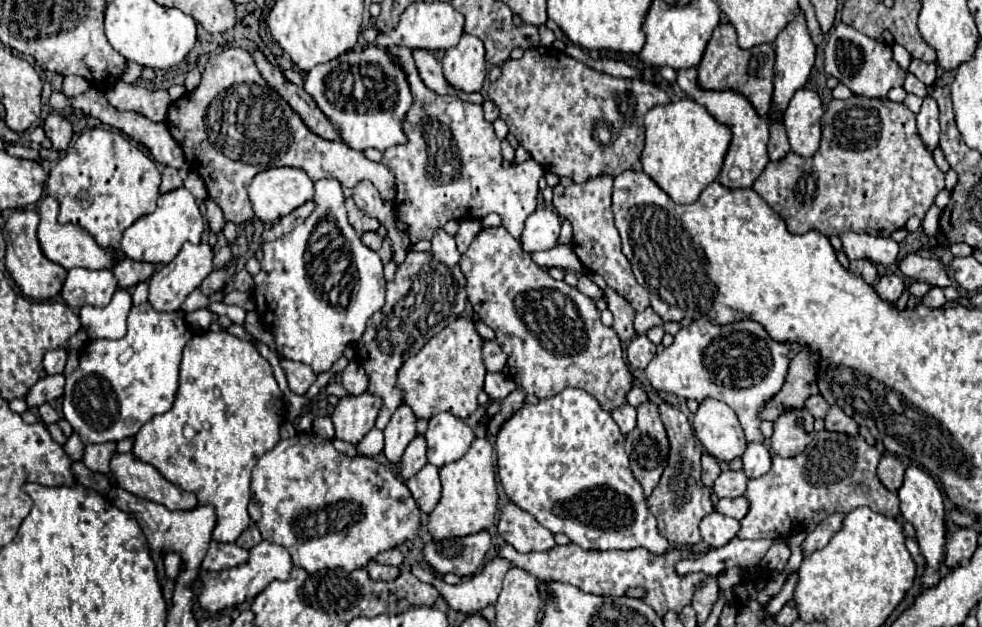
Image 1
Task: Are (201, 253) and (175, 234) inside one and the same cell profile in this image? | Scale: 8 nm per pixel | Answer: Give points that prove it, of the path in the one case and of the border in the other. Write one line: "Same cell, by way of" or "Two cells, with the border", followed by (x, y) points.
Two cells, with the border (159, 265), (170, 263), (177, 256), (177, 253), (179, 253), (180, 248), (183, 247), (183, 245), (186, 242), (191, 242), (194, 244), (201, 242)

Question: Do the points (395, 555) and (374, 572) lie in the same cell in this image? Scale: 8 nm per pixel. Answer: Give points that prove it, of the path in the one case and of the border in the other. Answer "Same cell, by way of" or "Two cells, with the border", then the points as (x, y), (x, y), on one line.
Two cells, with the border (375, 560), (377, 563), (380, 563), (381, 565), (390, 565), (402, 568)

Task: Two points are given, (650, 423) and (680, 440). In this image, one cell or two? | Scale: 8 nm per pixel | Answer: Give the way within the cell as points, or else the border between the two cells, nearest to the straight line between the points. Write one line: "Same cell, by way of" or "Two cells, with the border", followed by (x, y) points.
Two cells, with the border (647, 498), (649, 498), (653, 489), (659, 484), (661, 475), (667, 468), (670, 451), (670, 441), (665, 424), (659, 413), (658, 403)

